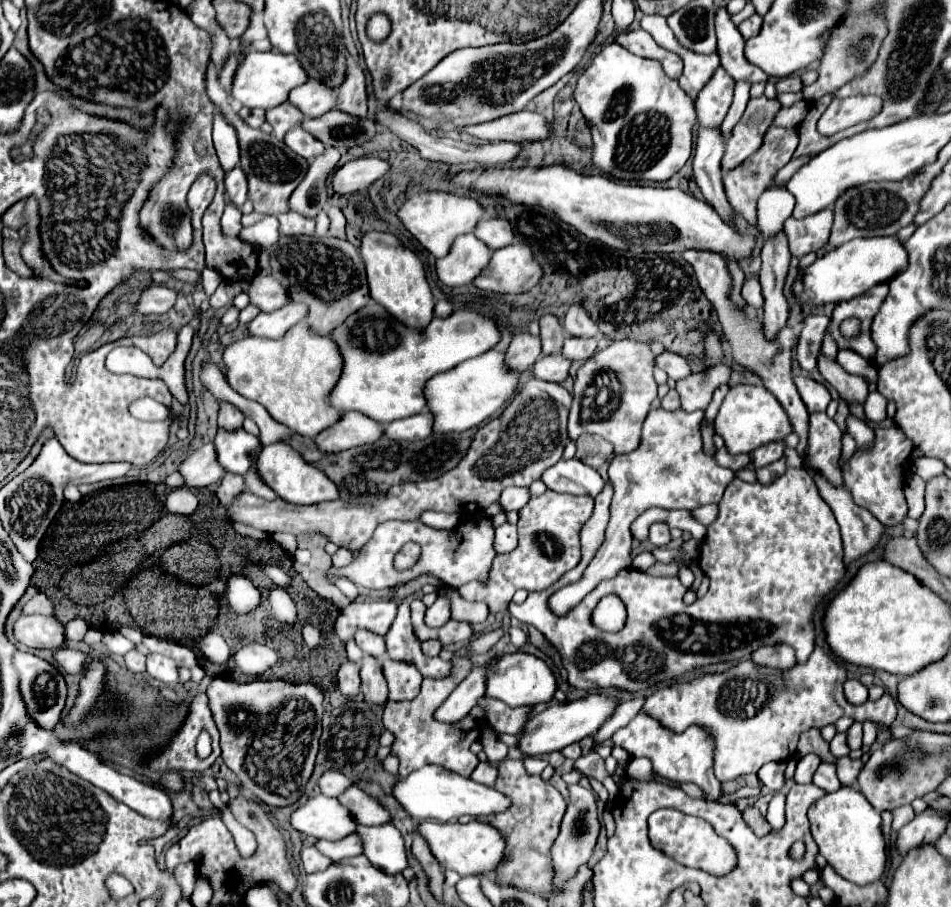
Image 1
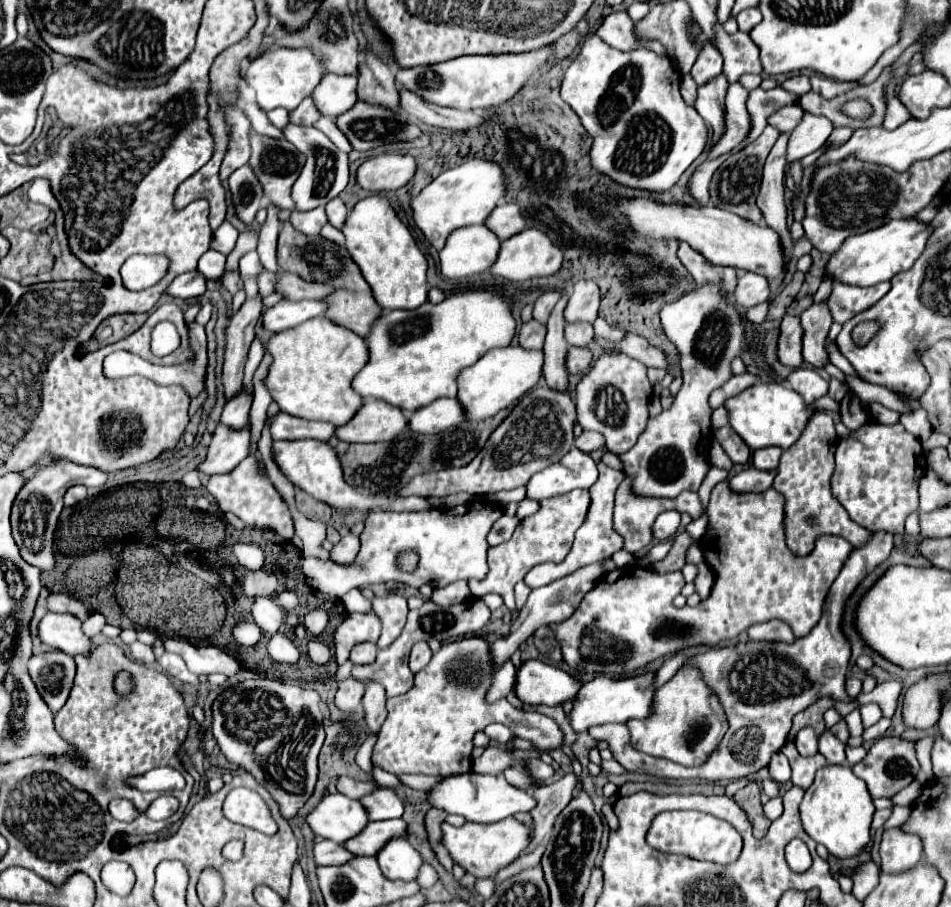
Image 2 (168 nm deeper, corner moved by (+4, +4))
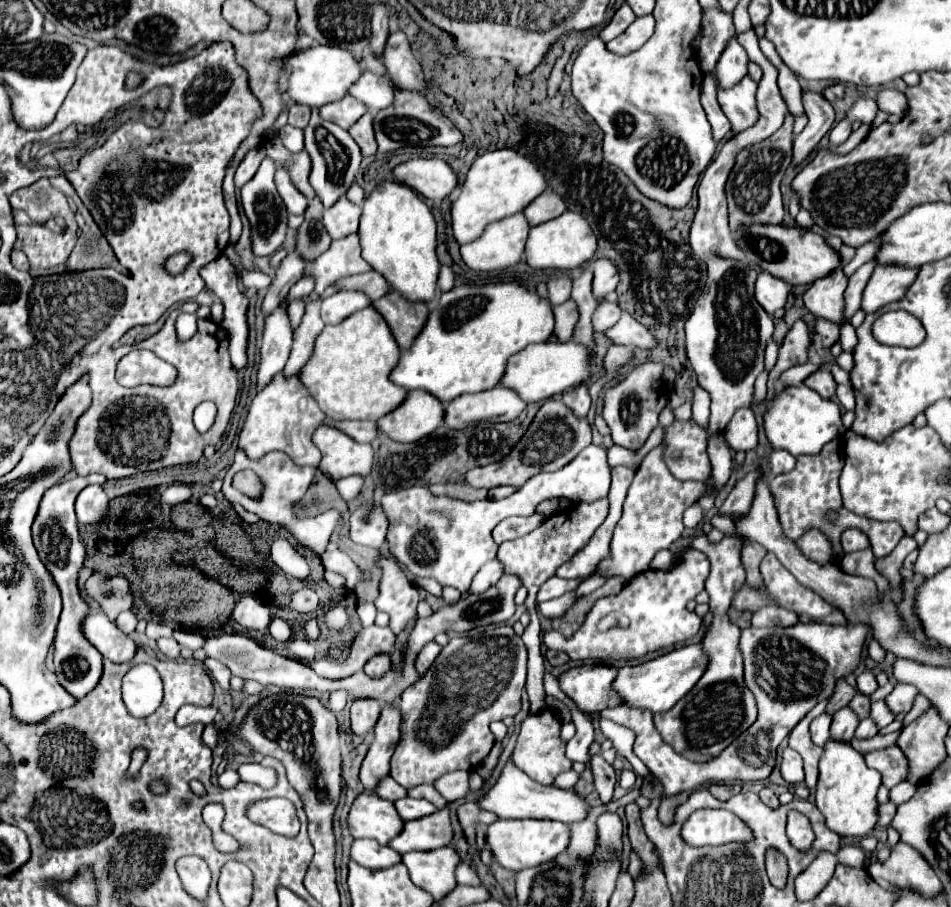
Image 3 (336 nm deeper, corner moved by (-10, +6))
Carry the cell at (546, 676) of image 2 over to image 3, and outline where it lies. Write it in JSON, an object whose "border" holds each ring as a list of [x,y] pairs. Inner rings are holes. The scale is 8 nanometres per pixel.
{"border":[[[585,664],[563,672],[559,676],[559,688],[577,704],[581,712],[601,712],[605,708],[619,706],[619,696],[611,692],[615,676],[617,668],[613,666]]]}

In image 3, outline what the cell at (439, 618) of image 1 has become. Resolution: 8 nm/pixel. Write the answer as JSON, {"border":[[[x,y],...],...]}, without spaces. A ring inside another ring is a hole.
{"border":[[[499,560],[487,562],[487,564],[477,572],[477,576],[473,578],[467,594],[469,594],[469,596],[477,596],[477,594],[485,592],[485,590],[487,590],[489,586],[493,586],[501,576],[503,576],[503,568],[501,568]]]}

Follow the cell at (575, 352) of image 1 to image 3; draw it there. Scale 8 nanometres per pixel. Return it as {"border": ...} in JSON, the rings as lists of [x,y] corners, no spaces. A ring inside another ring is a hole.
{"border":[[[603,302],[597,306],[595,314],[593,314],[593,330],[599,334],[605,334],[611,326],[617,324],[621,316],[621,308],[613,302]]]}

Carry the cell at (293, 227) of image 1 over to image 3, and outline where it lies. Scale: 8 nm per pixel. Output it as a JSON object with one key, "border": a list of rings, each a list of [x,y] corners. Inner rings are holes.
{"border":[[[343,198],[325,210],[323,226],[327,228],[329,236],[337,240],[337,238],[357,232],[359,216],[361,216],[361,206],[355,206],[347,198]]]}

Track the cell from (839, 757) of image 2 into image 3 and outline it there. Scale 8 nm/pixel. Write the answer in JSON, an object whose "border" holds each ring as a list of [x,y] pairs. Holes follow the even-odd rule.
{"border":[[[847,706],[841,708],[839,712],[833,714],[833,724],[831,724],[831,740],[841,740],[841,742],[851,742],[853,732],[857,728],[859,720],[853,714],[853,710],[849,710]]]}

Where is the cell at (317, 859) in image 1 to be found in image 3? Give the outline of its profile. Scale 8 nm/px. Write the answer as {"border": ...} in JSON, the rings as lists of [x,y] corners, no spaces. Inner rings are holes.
{"border":[[[367,838],[353,840],[349,848],[349,858],[371,870],[389,868],[391,864],[401,862],[401,856],[395,850],[391,850],[389,846],[375,844],[375,840],[367,840]]]}

